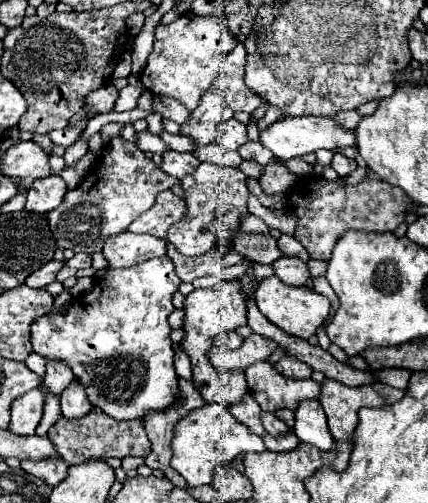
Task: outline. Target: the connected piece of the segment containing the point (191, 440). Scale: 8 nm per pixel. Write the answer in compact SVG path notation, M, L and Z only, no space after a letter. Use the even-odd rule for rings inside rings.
M206 404L198 410L190 412L190 416L182 418L174 426L174 440L172 440L170 448L172 448L170 466L180 476L184 476L188 486L212 484L214 468L232 462L238 454L266 450L260 436L256 436L246 426L242 426L234 420L234 416L228 412L228 404Z

